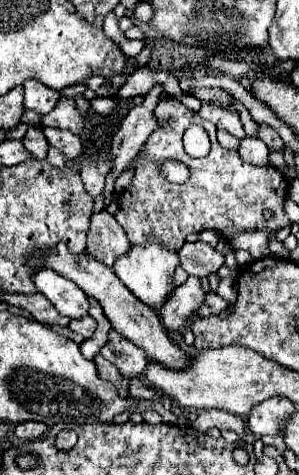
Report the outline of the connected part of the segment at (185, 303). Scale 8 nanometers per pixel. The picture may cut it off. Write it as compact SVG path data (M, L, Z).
M189 277L183 285L179 285L167 299L159 317L169 333L179 331L187 325L189 317L201 307L205 291L201 289L201 281L197 277Z

